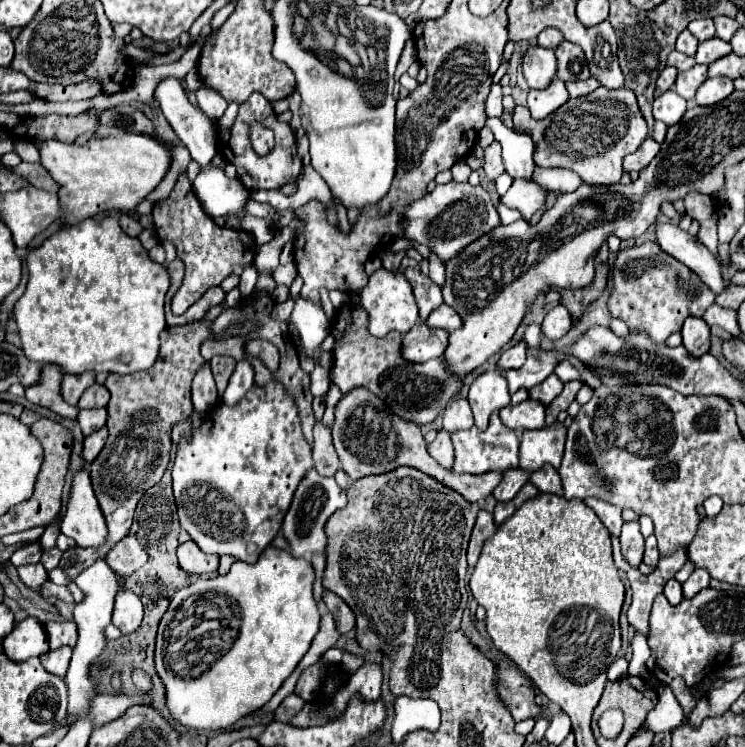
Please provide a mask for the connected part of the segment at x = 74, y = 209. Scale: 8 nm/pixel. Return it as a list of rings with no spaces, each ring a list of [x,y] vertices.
[[[133,107],[109,109],[99,115],[99,121],[109,127],[121,125],[123,129],[129,129],[133,133],[125,133],[119,137],[91,135],[91,139],[85,145],[61,143],[57,139],[47,139],[39,145],[39,163],[49,171],[53,181],[59,185],[57,197],[59,197],[59,207],[63,213],[65,227],[75,225],[85,217],[95,217],[105,211],[121,211],[117,212],[119,217],[123,213],[135,213],[135,207],[145,197],[153,204],[167,199],[169,193],[173,191],[173,183],[177,181],[181,173],[185,173],[191,161],[189,151],[185,147],[169,145],[173,153],[173,159],[171,159],[169,149],[161,141],[157,141],[159,137],[155,133],[153,123],[141,111]]]

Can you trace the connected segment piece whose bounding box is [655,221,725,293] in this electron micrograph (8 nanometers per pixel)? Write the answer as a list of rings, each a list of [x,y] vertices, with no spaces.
[[[663,221],[655,223],[655,235],[657,235],[657,245],[665,253],[673,255],[677,261],[685,263],[691,271],[695,271],[713,293],[725,291],[719,261],[707,251],[705,245],[699,243],[697,237]]]

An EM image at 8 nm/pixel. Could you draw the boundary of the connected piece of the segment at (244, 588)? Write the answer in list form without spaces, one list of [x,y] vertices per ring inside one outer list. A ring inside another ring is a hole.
[[[267,547],[257,563],[249,565],[235,561],[227,575],[197,579],[175,593],[167,613],[159,623],[155,665],[167,689],[167,707],[183,727],[197,731],[229,729],[243,715],[261,709],[275,695],[281,683],[303,659],[319,631],[321,615],[313,597],[313,581],[315,571],[307,559],[295,559],[289,551]],[[193,595],[203,599],[207,607],[219,609],[219,617],[213,621],[203,621],[197,625],[197,631],[191,631],[191,635],[175,635],[175,611]]]

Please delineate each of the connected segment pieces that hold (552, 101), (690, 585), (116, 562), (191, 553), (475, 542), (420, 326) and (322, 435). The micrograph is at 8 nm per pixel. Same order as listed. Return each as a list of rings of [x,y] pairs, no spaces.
[[[553,79],[547,89],[531,89],[529,91],[529,111],[533,119],[545,119],[549,113],[559,109],[569,99],[565,83],[561,79]]]
[[[695,569],[689,575],[689,579],[683,583],[683,597],[691,599],[705,587],[709,587],[709,573],[705,569]]]
[[[127,535],[123,541],[119,541],[119,545],[115,545],[109,551],[107,563],[109,567],[113,567],[113,571],[119,577],[125,579],[133,575],[133,571],[137,571],[141,565],[147,563],[147,551],[141,547],[141,543],[133,535]]]
[[[187,541],[187,543],[179,545],[177,559],[179,559],[181,569],[191,573],[191,575],[217,573],[217,567],[219,567],[219,557],[203,553],[193,541]]]
[[[481,509],[477,513],[477,521],[475,521],[475,527],[473,527],[473,533],[471,533],[471,541],[469,541],[469,549],[467,549],[469,569],[475,567],[475,563],[479,559],[479,551],[481,551],[485,539],[489,535],[493,535],[495,529],[497,529],[497,525],[493,521],[493,515],[491,513],[485,513],[485,509]]]
[[[417,323],[401,339],[401,355],[407,363],[425,363],[441,357],[447,345],[449,333],[443,329],[429,329],[425,323]]]
[[[317,421],[313,427],[313,437],[315,437],[315,443],[313,443],[315,469],[319,475],[333,477],[335,471],[339,469],[339,459],[331,443],[331,431],[321,421]]]

